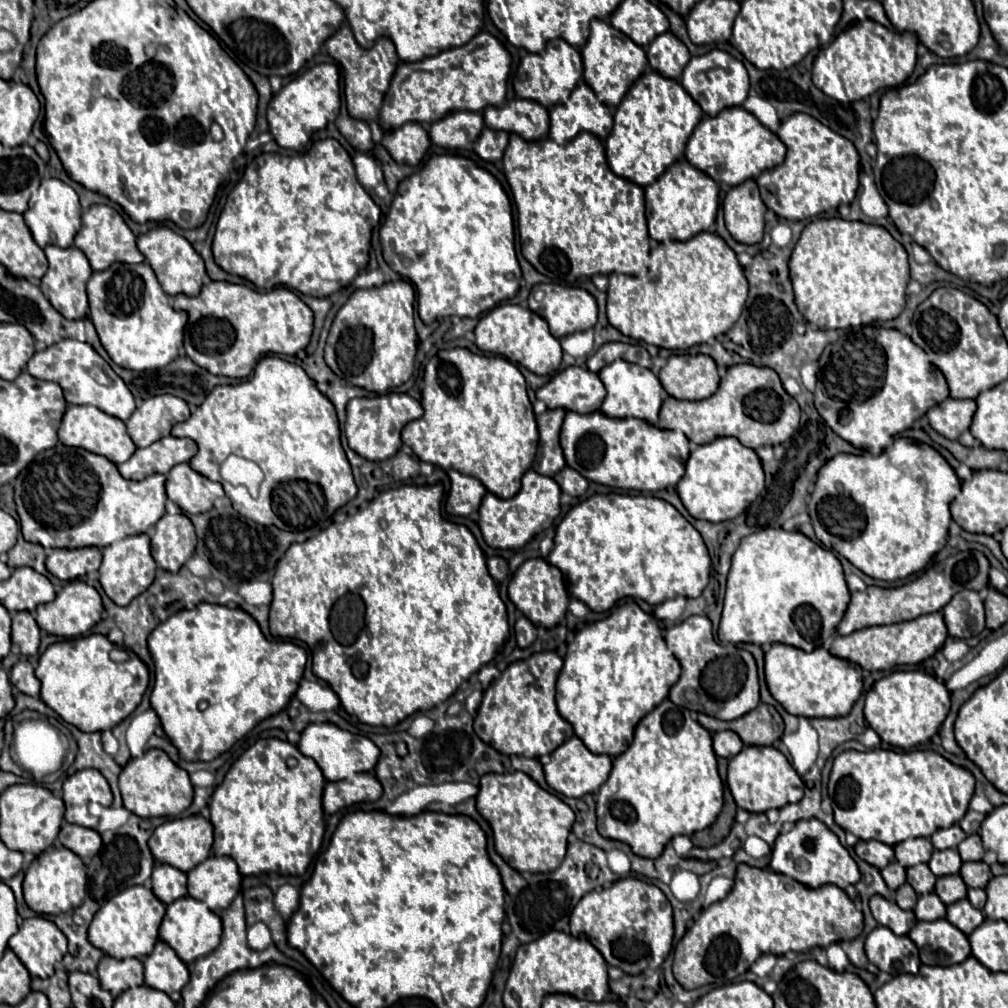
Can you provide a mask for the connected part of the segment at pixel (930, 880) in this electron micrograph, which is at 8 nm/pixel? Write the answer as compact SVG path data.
M917 864L917 866L911 866L907 868L907 882L913 886L913 890L921 896L925 892L933 892L933 886L935 886L935 876L933 872L929 870L927 864Z

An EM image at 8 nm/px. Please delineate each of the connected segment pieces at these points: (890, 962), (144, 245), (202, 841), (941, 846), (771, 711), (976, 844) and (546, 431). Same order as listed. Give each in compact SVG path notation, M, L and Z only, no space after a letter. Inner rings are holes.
M877 926L867 936L865 952L881 972L891 976L917 974L921 966L917 946L909 940L909 936L897 936L885 926Z
M159 226L159 228L153 228L147 234L139 236L137 248L145 256L145 260L151 264L157 280L161 282L161 288L169 296L177 296L177 294L197 296L197 292L201 290L203 280L205 280L205 266L203 266L201 256L193 250L193 246L183 236L175 234L167 226Z
M187 816L187 818L167 820L161 826L157 826L153 830L153 836L149 838L149 848L155 856L155 860L159 860L163 864L171 864L181 872L189 872L201 860L205 860L211 852L211 844L213 844L213 826L203 816Z
M955 824L955 826L951 826L951 828L937 830L937 832L931 836L931 844L933 844L935 850L945 850L945 848L955 848L963 838L965 838L965 832L961 830L959 824Z
M759 704L753 712L731 722L723 722L707 714L699 714L697 722L709 732L733 730L747 746L771 746L775 740L781 738L785 726L777 710L769 704Z
M977 834L967 836L967 838L957 846L957 850L959 850L959 856L961 856L963 862L983 860L983 854L985 854L985 850L983 850L983 846L981 846L981 838L979 838Z
M545 410L537 416L539 452L533 468L549 478L553 478L561 468L565 468L563 450L559 446L559 430L563 424L563 416L565 410Z

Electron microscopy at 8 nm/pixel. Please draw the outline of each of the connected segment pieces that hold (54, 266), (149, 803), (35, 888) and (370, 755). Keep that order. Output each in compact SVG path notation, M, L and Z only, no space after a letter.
M47 246L45 248L45 256L49 260L49 270L47 274L41 278L41 292L45 294L45 298L53 304L53 308L57 308L57 312L61 312L67 320L79 320L87 316L87 292L85 292L85 284L91 276L91 266L89 260L85 258L85 254L71 246L71 248L59 248L59 246Z
M147 750L141 758L129 760L119 776L119 790L123 796L123 806L141 818L161 818L179 816L185 808L189 808L193 800L193 786L189 782L189 774L173 764L163 750Z
M51 848L39 854L27 868L23 880L23 896L33 912L55 916L81 906L83 896L86 896L85 884L87 884L87 874L81 858L67 848Z
M309 724L301 732L301 740L297 744L303 756L309 756L321 768L325 780L347 780L351 774L371 772L379 760L379 748L365 736L353 736L347 730L337 728L335 724Z

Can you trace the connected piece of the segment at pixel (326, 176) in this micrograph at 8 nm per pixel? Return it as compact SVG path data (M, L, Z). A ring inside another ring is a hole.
M337 140L313 142L307 152L295 156L261 154L227 196L217 220L213 258L225 272L241 276L261 290L287 286L305 296L327 298L349 286L357 272L369 264L371 225L378 226L381 215L381 208L359 184L351 156Z

